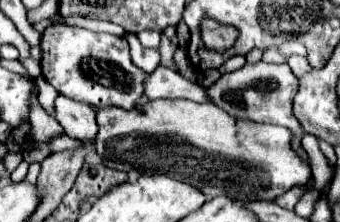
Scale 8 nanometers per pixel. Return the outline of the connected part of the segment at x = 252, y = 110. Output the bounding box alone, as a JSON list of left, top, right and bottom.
[208,61,310,165]

